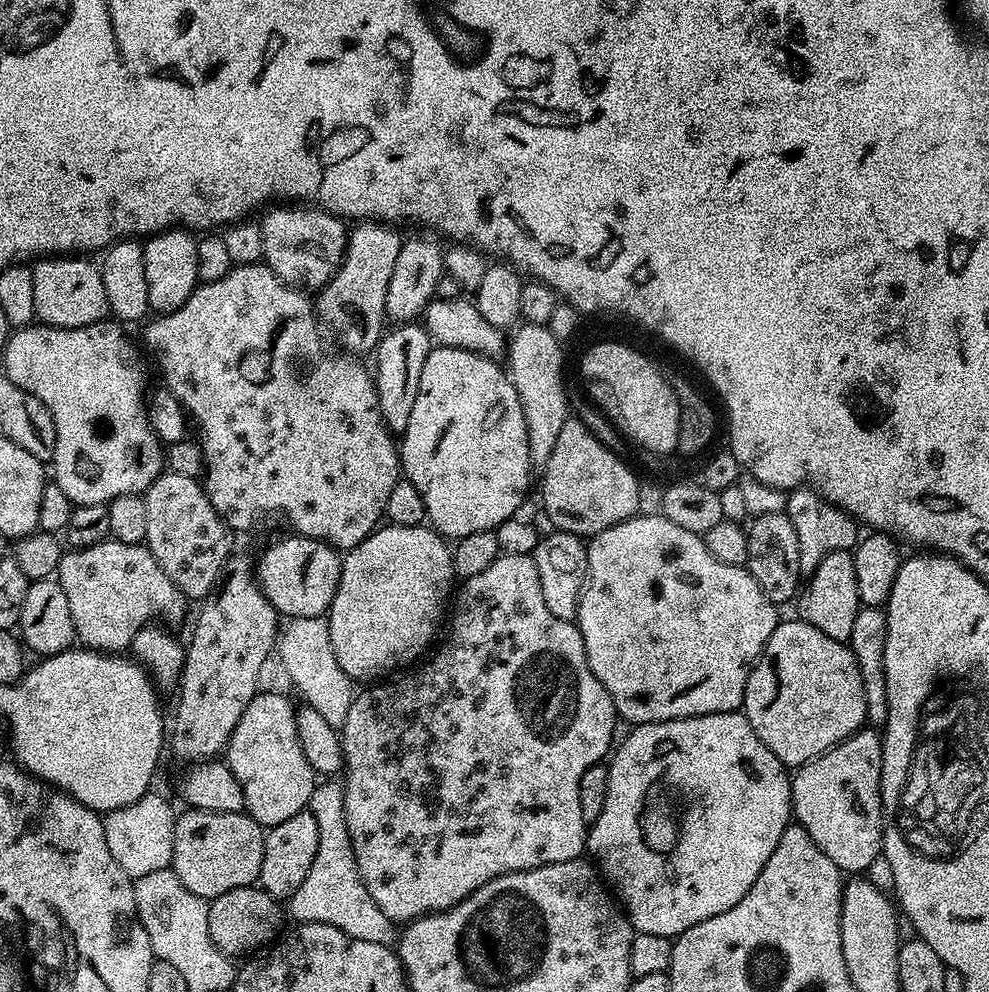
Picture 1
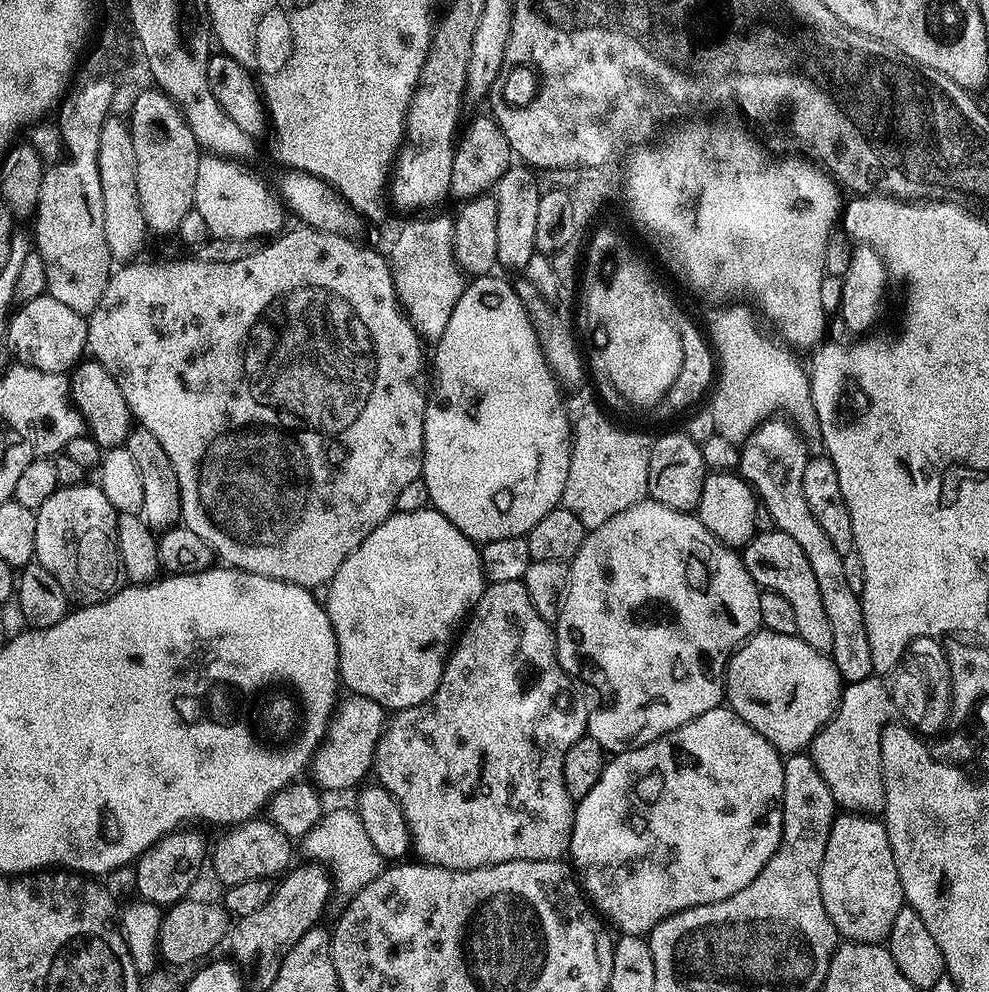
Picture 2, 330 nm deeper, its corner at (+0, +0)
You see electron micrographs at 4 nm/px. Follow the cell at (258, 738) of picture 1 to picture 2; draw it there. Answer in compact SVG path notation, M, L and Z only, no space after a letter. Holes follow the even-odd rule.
M355 694L347 698L349 700L339 701L332 722L328 725L328 734L324 737L324 743L316 751L310 765L311 775L316 775L315 783L321 789L329 788L332 792L340 792L343 788L355 789L361 783L359 780L367 772L369 775L373 771L376 744L386 731L386 709L381 704Z

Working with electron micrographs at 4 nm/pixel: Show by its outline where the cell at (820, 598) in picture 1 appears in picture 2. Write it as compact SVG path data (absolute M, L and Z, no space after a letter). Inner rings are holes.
M775 530L757 531L750 543L742 549L742 559L750 578L761 589L777 592L790 606L794 606L794 618L798 621L796 635L806 646L825 654L831 653L834 646L834 633L830 618L826 618L826 606L822 606L822 594L818 594L818 582L814 579L814 570L802 554L802 546L790 538L790 534Z

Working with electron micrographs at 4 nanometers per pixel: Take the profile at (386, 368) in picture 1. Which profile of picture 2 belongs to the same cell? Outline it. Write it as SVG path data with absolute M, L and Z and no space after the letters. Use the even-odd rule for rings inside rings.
M451 215L448 216L424 216L421 220L412 220L409 224L404 224L400 228L400 233L396 236L396 241L392 244L392 256L390 252L390 263L392 266L392 277L396 283L396 295L400 298L400 303L407 312L412 324L425 341L438 342L446 330L446 322L450 322L450 314L454 314L454 306L458 306L458 298L462 298L466 287L466 276L459 264L456 263L456 254L452 249L452 232L454 229L454 220Z

